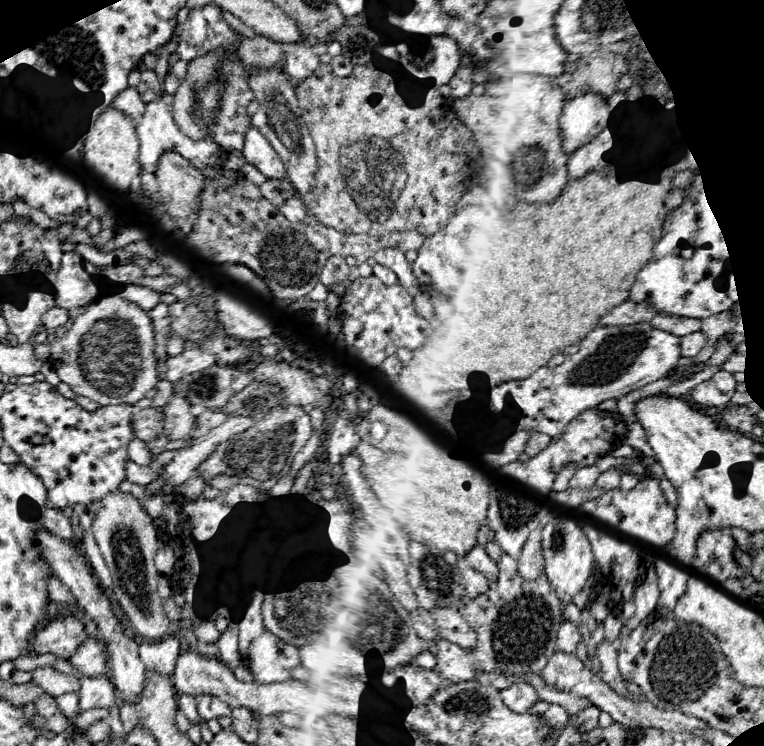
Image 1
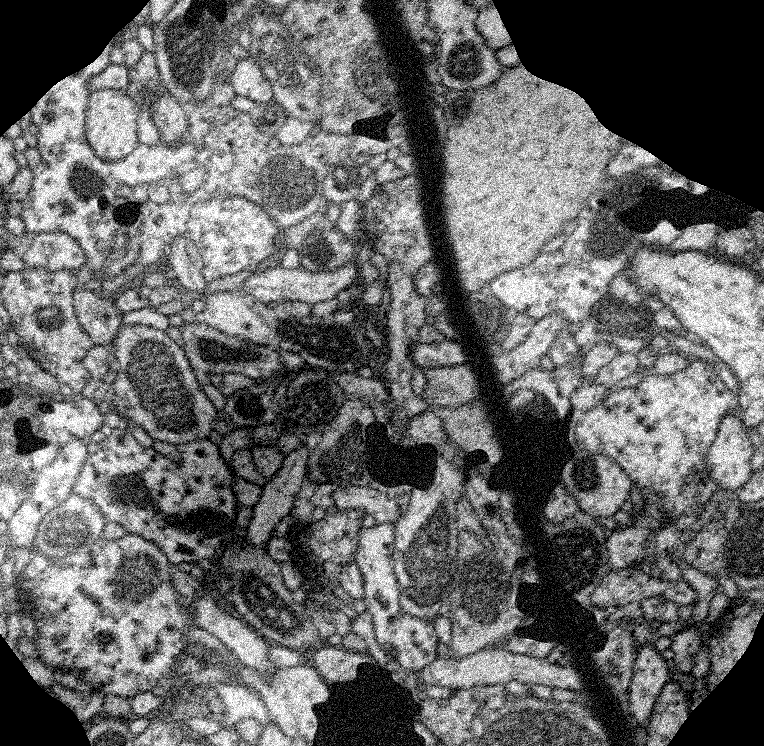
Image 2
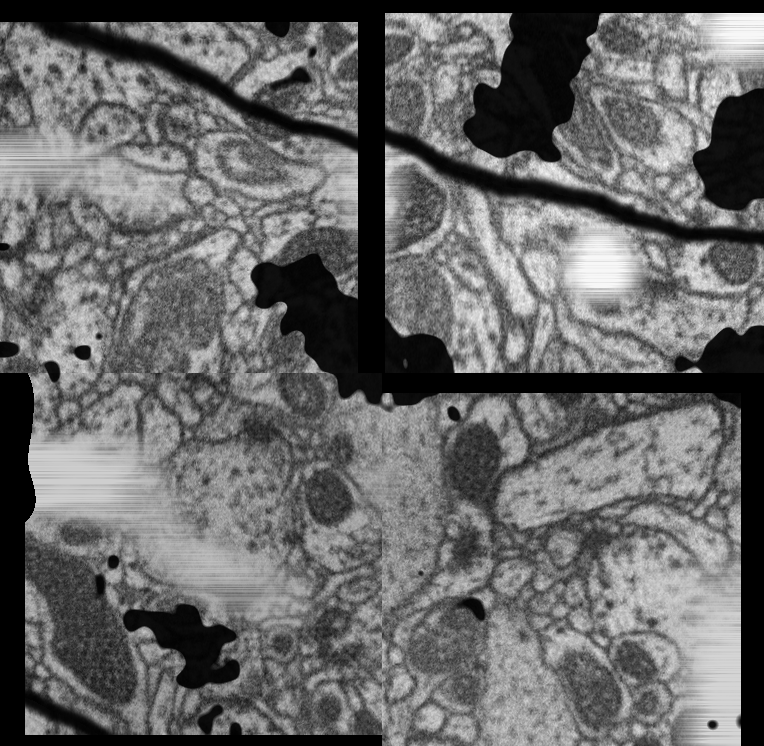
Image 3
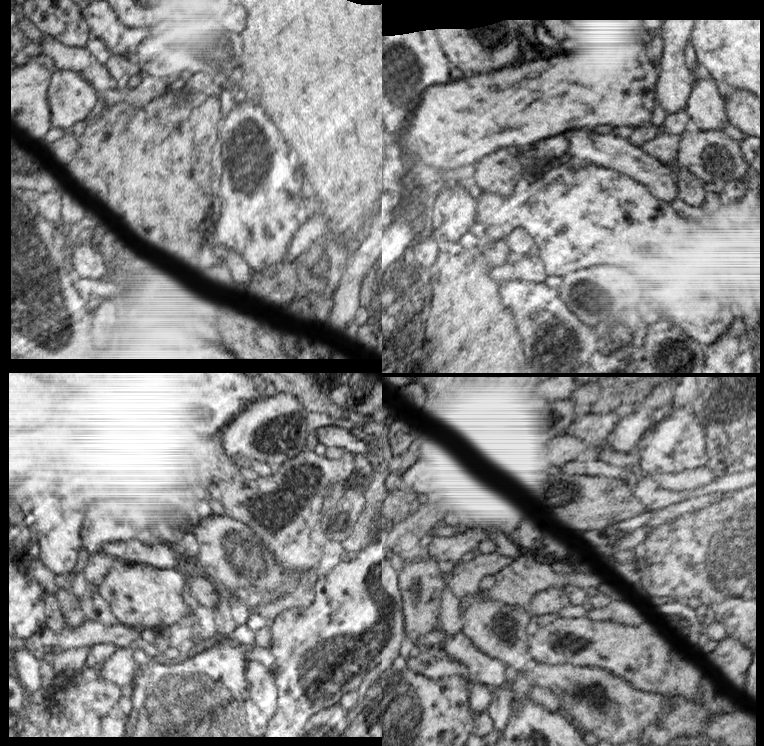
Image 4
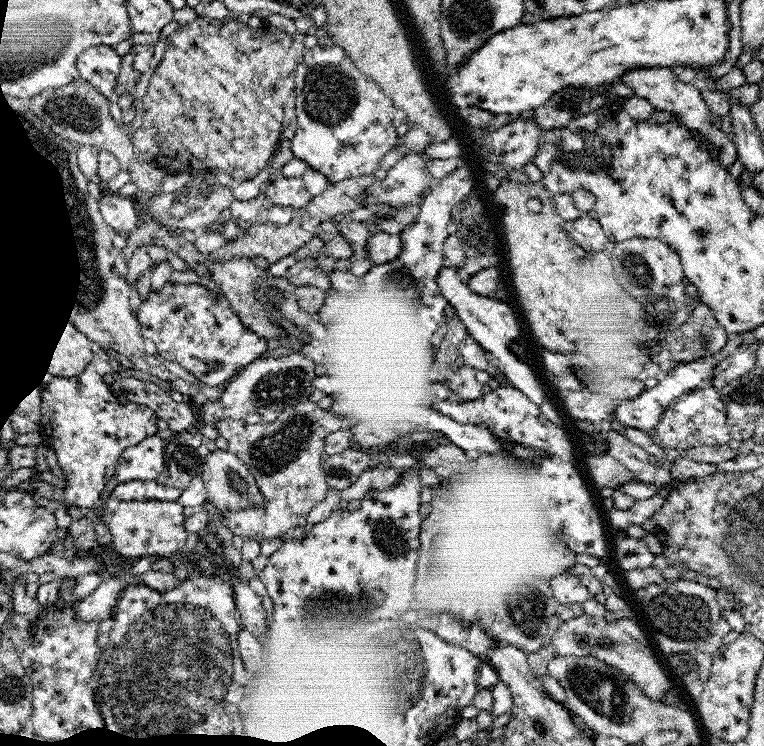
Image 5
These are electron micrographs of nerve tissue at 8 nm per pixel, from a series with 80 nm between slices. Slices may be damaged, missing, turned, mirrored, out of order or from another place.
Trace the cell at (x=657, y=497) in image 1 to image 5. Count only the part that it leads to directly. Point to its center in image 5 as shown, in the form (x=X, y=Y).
(x=642, y=182)

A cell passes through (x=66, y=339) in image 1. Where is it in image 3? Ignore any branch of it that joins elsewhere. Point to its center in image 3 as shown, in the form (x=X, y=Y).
(x=233, y=160)

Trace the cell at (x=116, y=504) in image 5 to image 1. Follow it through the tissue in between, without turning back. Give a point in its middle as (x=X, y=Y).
(x=24, y=264)

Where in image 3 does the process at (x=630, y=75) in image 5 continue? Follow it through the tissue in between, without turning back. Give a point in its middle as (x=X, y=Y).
(x=713, y=550)

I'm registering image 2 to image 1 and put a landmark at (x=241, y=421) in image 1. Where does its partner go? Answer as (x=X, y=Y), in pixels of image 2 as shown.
(x=310, y=432)

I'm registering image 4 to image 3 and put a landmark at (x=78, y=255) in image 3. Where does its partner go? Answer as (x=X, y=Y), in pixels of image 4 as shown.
(x=94, y=649)

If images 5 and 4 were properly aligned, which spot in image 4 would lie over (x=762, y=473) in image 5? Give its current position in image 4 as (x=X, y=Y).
(x=749, y=489)

